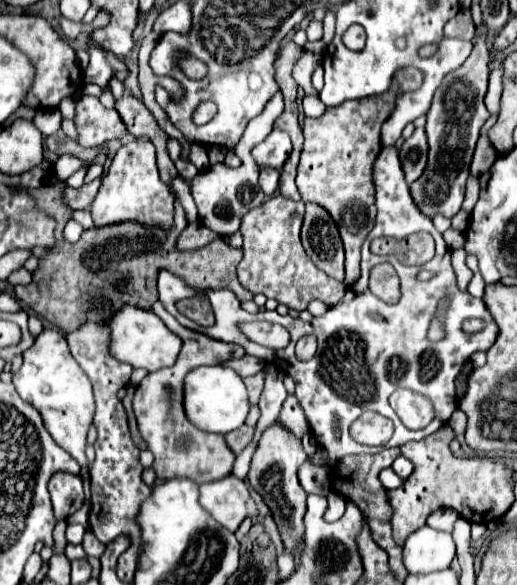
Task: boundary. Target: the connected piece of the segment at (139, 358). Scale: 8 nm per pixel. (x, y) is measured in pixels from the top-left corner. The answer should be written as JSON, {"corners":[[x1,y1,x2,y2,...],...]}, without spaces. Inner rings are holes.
{"corners":[[127,305,109,321,109,327,111,327,111,355,115,355,115,359,129,363,135,369,143,367,147,371,157,371,175,365,177,355,181,351,181,339,175,333,171,333,153,311]]}

